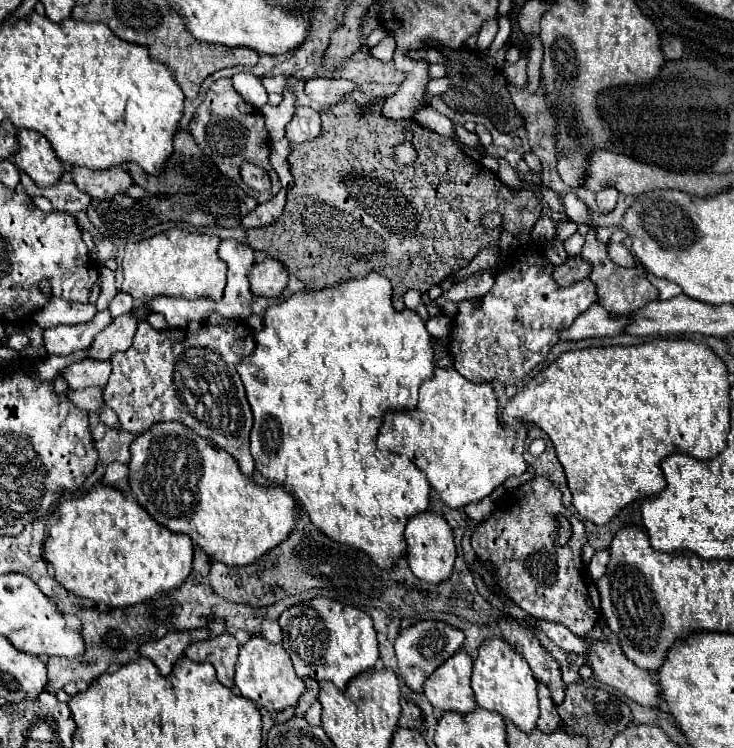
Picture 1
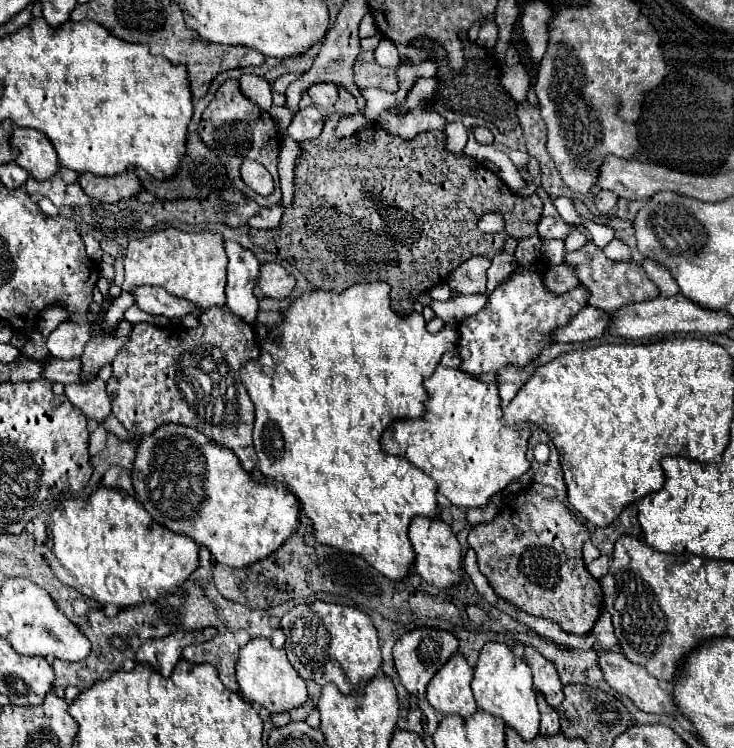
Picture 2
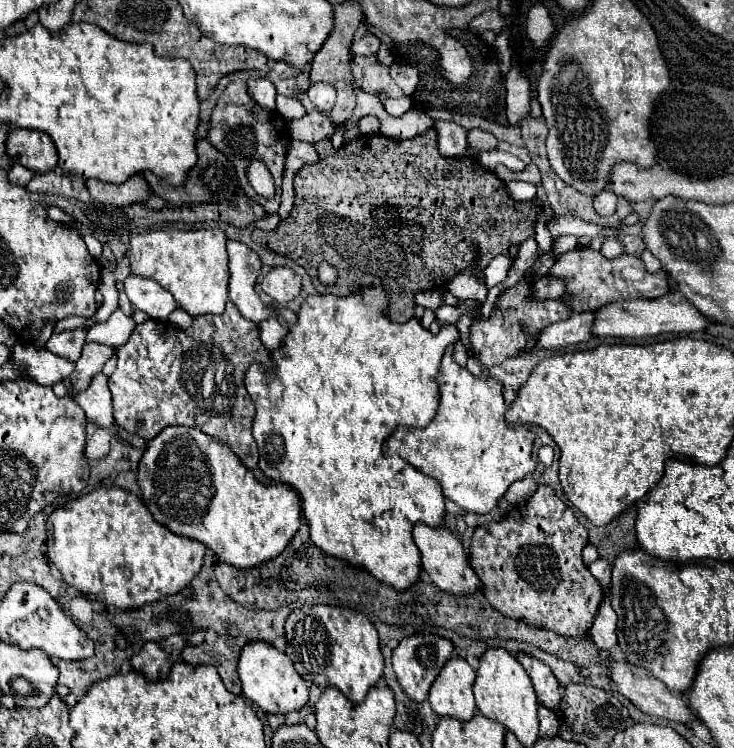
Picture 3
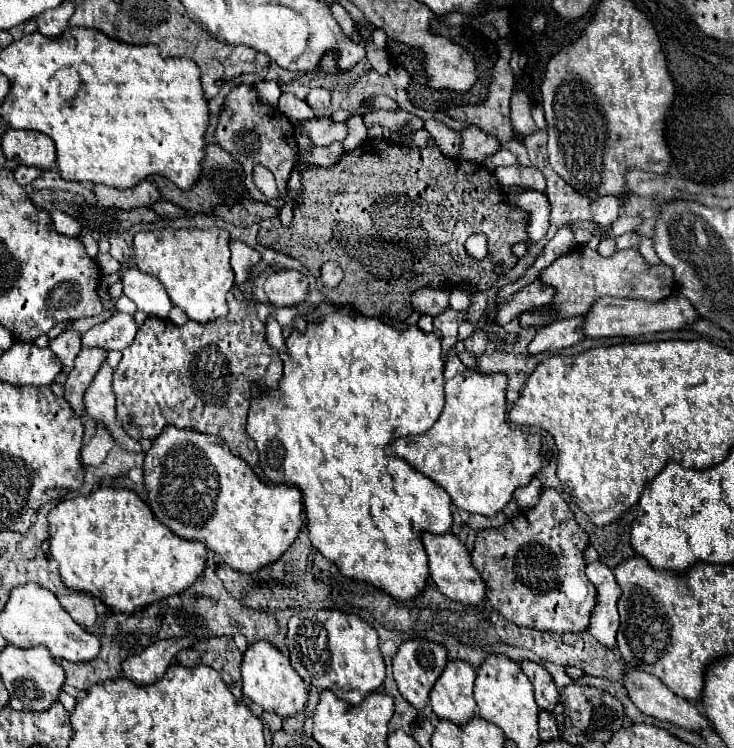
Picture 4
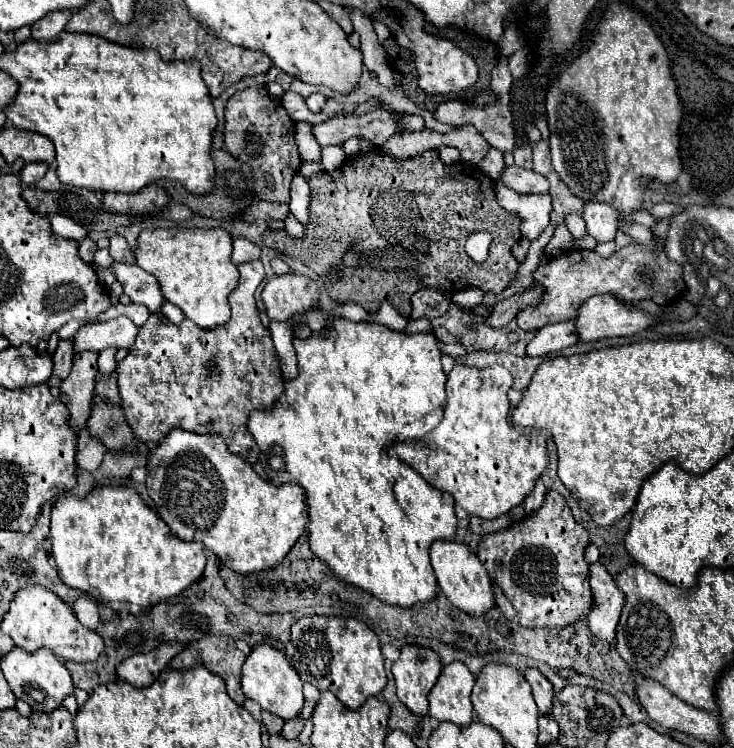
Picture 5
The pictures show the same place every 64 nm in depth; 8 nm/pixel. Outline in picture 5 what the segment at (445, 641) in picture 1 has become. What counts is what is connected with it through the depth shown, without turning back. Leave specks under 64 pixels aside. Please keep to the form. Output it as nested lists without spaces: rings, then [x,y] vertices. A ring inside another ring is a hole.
[[[402,646],[400,658],[392,666],[398,698],[414,712],[428,712],[428,692],[442,672],[440,654],[426,646]]]

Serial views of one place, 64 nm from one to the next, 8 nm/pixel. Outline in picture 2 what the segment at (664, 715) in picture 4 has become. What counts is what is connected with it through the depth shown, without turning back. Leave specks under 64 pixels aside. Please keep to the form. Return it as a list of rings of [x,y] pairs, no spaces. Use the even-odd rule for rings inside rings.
[[[598,650],[598,666],[608,686],[628,696],[640,710],[654,714],[674,714],[676,706],[670,690],[650,676],[638,664],[632,664],[622,652]]]

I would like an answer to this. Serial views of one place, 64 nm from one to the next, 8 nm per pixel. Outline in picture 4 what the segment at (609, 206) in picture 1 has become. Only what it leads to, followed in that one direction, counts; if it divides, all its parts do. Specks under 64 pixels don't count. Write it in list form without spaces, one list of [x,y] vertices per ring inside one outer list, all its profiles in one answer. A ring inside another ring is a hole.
[[[600,196],[590,204],[594,222],[600,226],[600,230],[606,230],[618,218],[618,206],[620,200],[616,196]]]

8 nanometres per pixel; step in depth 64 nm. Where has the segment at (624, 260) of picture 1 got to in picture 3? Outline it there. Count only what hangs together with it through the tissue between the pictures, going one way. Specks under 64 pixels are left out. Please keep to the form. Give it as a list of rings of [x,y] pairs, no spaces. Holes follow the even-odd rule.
[[[608,238],[608,240],[604,242],[604,246],[602,246],[600,252],[602,252],[606,258],[618,258],[618,256],[622,256],[626,250],[624,250],[624,246],[620,244],[618,238]]]

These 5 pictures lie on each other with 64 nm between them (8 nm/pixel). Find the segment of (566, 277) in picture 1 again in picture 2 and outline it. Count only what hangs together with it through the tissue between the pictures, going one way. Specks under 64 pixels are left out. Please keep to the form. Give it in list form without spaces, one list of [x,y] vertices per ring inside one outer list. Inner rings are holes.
[[[572,264],[552,266],[544,274],[544,284],[546,284],[546,288],[550,292],[564,294],[564,292],[576,288],[576,284],[578,284],[578,280],[576,280],[576,268],[572,268]]]

